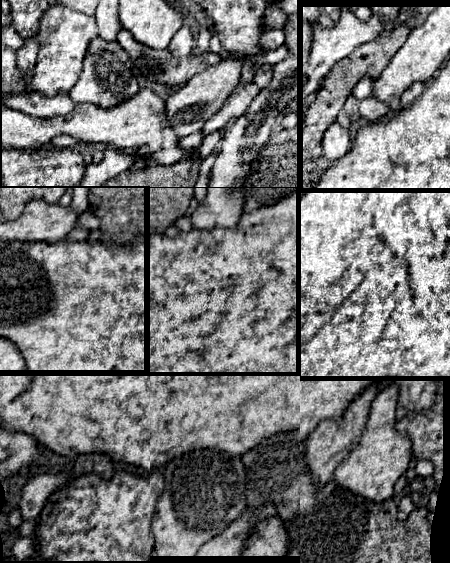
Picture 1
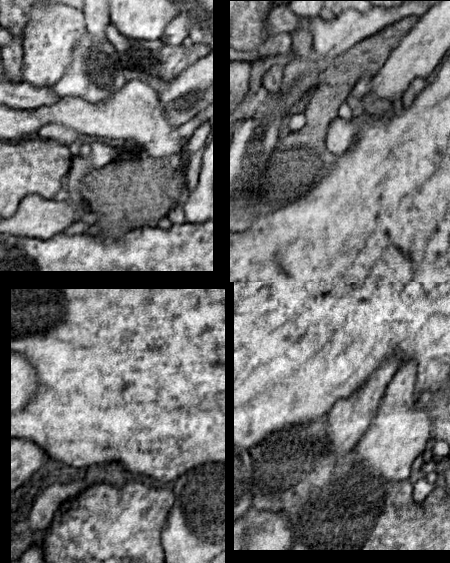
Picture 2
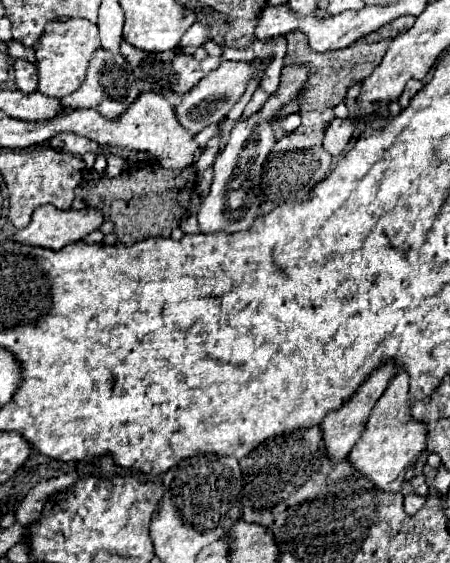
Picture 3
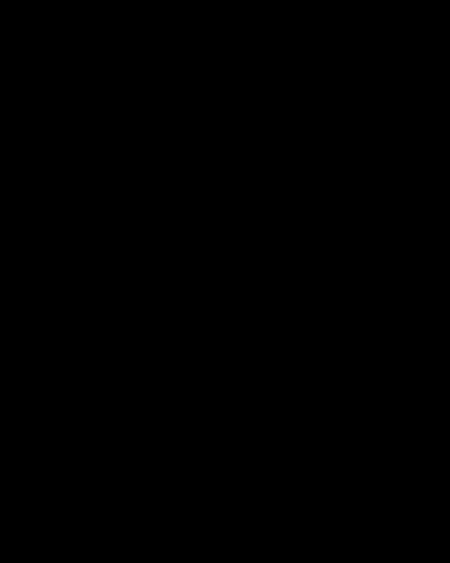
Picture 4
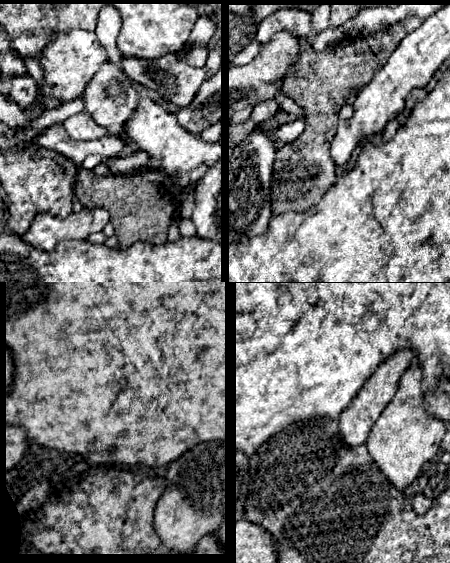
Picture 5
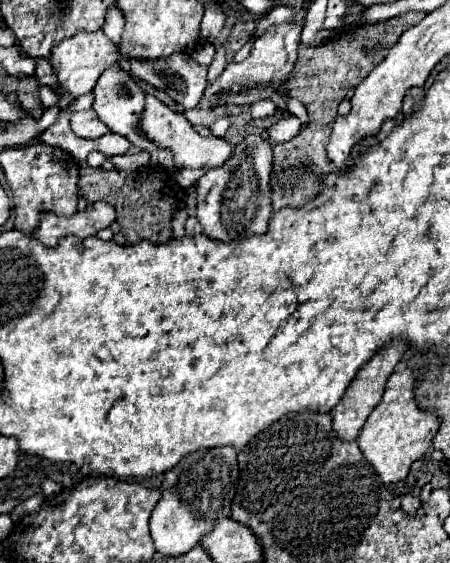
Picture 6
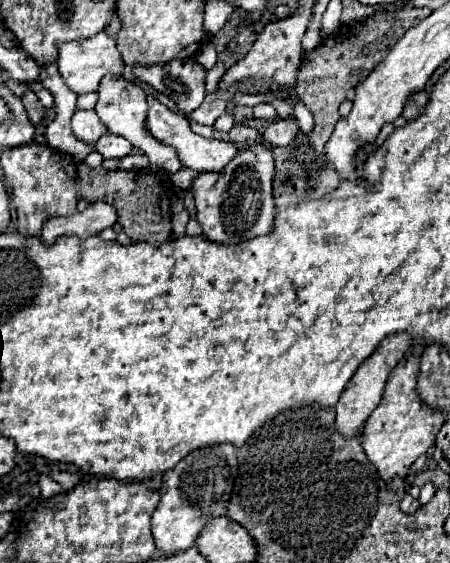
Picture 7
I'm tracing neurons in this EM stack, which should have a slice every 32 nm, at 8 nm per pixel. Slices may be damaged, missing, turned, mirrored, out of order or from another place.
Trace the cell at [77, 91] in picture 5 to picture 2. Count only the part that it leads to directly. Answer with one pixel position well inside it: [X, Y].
[53, 31]

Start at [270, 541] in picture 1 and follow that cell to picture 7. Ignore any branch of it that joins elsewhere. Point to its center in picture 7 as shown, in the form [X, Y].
[226, 544]

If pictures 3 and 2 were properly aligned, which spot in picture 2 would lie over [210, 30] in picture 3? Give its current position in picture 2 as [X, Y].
[198, 19]

